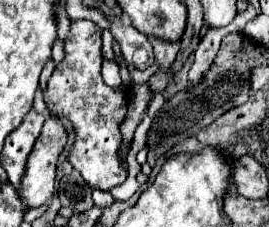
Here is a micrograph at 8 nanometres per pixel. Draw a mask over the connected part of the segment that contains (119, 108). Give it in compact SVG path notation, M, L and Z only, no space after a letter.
M87 19L71 21L71 29L65 39L65 57L49 77L43 97L51 113L67 117L73 125L75 143L69 151L69 163L93 189L109 191L127 179L127 171L119 157L123 141L119 125L127 117L129 99L123 87L113 89L105 85L101 77L101 61L101 29Z

